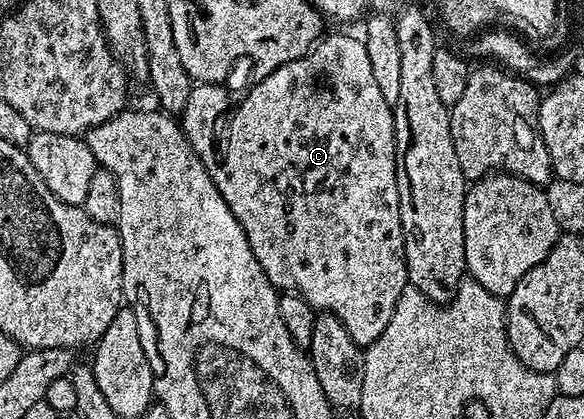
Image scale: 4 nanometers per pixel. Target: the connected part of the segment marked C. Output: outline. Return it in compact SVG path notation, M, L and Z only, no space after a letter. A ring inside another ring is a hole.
M323 36L318 44L300 59L290 61L278 69L274 69L266 77L255 80L250 94L238 105L234 118L230 121L230 134L226 137L226 154L222 157L222 149L218 146L218 133L214 128L218 125L218 89L214 83L198 83L188 95L188 103L180 114L180 124L190 146L194 148L198 158L206 165L212 183L220 191L224 203L236 215L242 224L244 235L248 239L248 247L252 247L252 255L256 255L256 263L268 275L275 289L293 291L303 297L316 311L325 311L336 315L344 323L348 335L360 346L371 345L380 339L380 331L388 327L388 319L392 319L392 311L396 311L396 299L406 289L406 256L404 255L404 235L400 227L400 195L398 194L398 158L394 152L394 110L384 101L380 86L372 75L371 60L365 49L365 40L354 37Z

